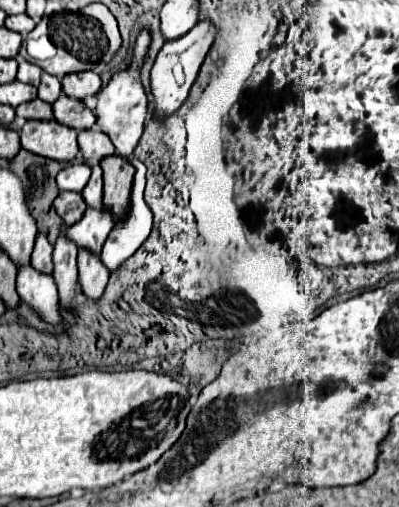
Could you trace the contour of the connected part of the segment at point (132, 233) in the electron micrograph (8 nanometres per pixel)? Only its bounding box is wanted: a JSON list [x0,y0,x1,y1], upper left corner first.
[100,156,152,272]

